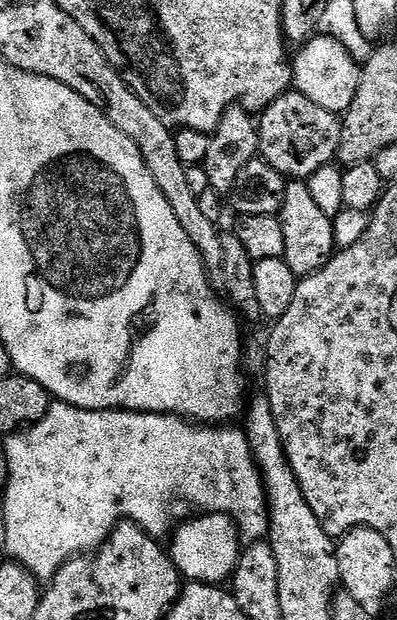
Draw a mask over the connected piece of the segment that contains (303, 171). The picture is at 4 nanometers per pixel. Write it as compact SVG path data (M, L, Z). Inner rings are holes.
M287 92L283 93L282 95L280 95L279 98L277 98L277 104L279 104L279 106L277 106L277 112L261 112L257 118L257 120L265 120L265 124L257 124L258 126L265 126L265 128L258 128L258 130L275 130L275 132L259 132L258 157L262 158L264 162L268 162L268 164L273 168L277 168L277 172L281 172L284 176L288 176L290 179L293 179L293 180L294 179L307 180L309 177L311 177L311 174L317 172L319 168L321 168L322 166L328 165L329 163L332 163L336 159L336 156L339 153L339 141L341 141L342 139L343 127L340 124L340 121L337 119L337 116L321 116L321 122L319 122L319 124L301 124L301 126L295 126L295 118L291 118L291 114L295 114L295 112L297 112L297 114L303 114L301 118L305 118L305 110L307 110L307 108L303 108L303 106L305 106L305 102L307 101L309 101L309 97L307 97L306 95L303 95L303 100L287 100ZM291 124L295 126L295 128L293 128L293 132L299 132L299 130L301 130L301 132L307 132L307 136L313 136L315 140L303 140L303 138L295 138L295 140L291 140ZM325 134L331 134L331 140L317 140L317 138L323 138ZM289 140L291 140L291 142L295 142L295 144L297 144L297 146L301 148L301 152L307 152L307 154L313 154L313 156L317 156L317 158L307 158L307 160L303 160L303 158L301 158L301 162L297 162L297 158L295 158L295 160L291 160L291 156L283 156L283 154L287 154L287 152L289 152Z

